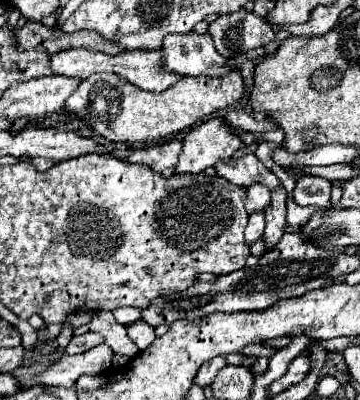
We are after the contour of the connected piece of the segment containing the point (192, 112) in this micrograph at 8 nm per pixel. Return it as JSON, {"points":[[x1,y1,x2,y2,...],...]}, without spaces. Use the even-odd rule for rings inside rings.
{"points":[[231,69,223,77,185,77,167,91,153,93,143,91,115,73,95,73,87,77,79,89,69,97,65,107,79,117,85,117,89,125,109,141,119,143,157,143,195,123,207,119,207,115,227,109,243,99,243,77,237,69]]}

